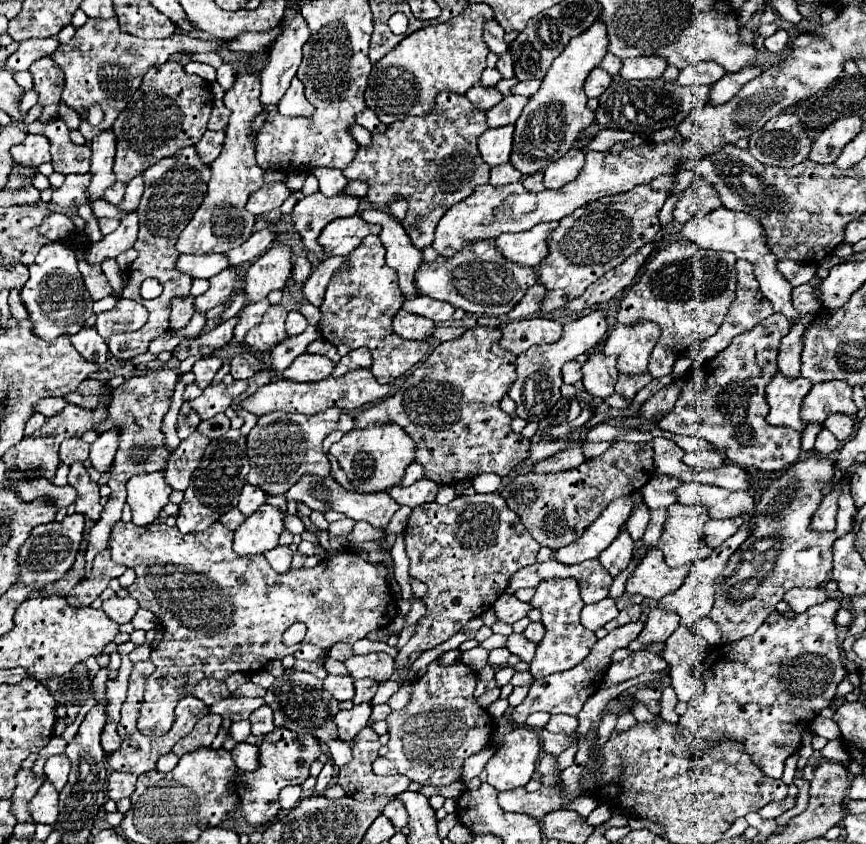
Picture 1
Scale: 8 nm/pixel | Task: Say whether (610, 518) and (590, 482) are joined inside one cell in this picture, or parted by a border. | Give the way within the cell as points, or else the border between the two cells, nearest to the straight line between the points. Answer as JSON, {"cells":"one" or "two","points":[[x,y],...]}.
{"cells":"two","points":[[553,551],[577,542],[578,538],[585,534],[585,531],[600,517],[600,514],[612,500],[617,500],[633,493],[636,494]]}

